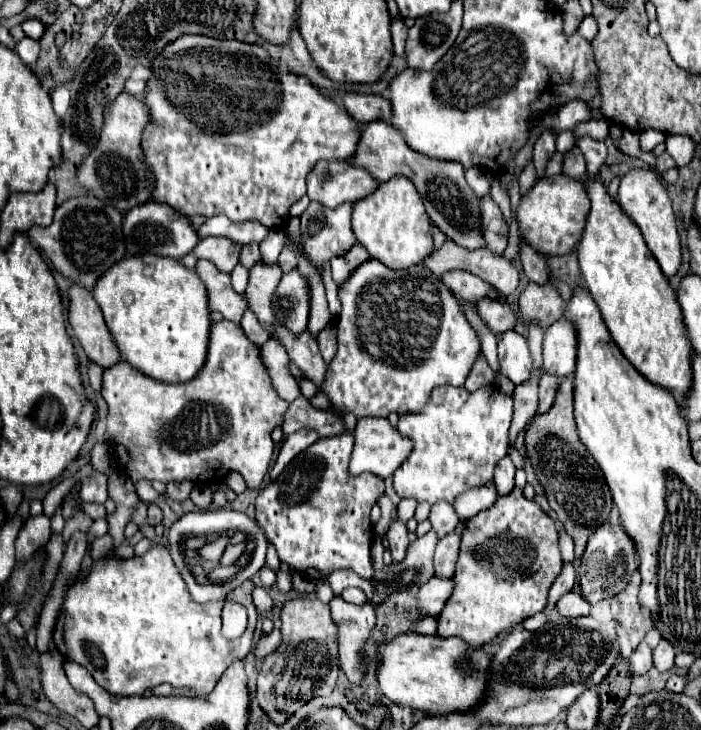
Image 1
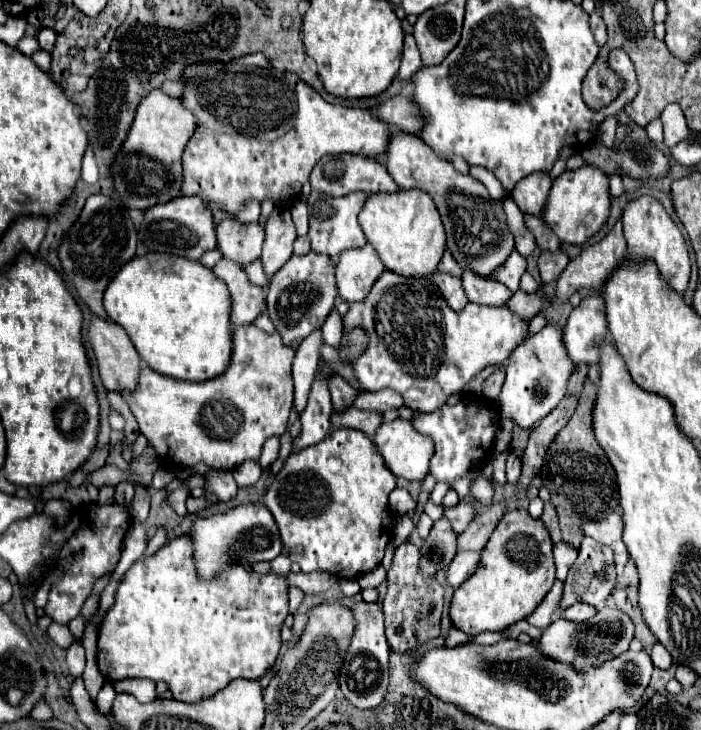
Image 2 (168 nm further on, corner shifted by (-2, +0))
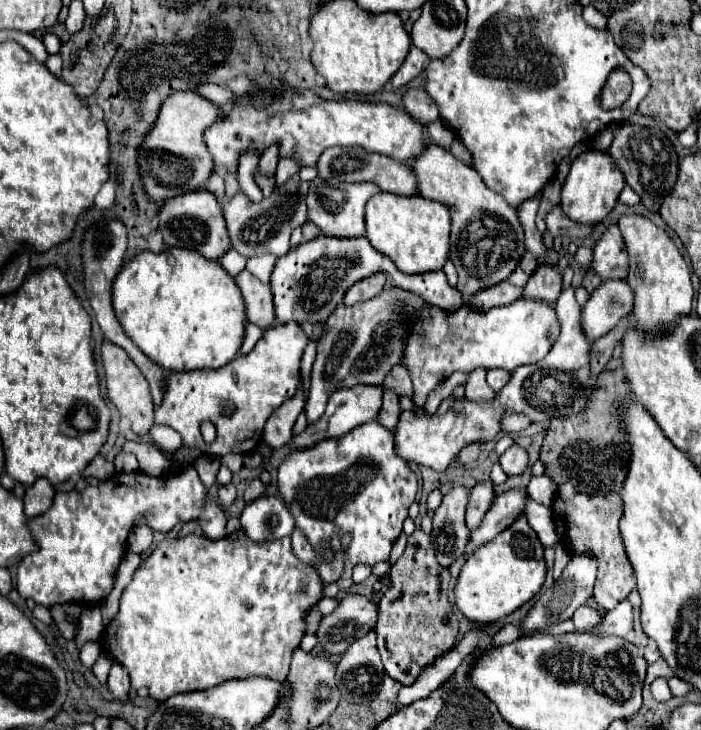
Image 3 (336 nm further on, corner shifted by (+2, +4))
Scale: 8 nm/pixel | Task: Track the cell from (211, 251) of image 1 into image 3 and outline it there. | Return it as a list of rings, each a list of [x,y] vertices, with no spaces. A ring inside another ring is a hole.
[[[294,174],[282,186],[274,186],[274,192],[268,198],[262,198],[260,202],[252,202],[244,192],[236,192],[222,206],[228,232],[232,238],[232,248],[246,258],[252,258],[256,254],[284,256],[290,250],[292,230],[308,222],[308,208],[306,208],[308,188],[310,182],[304,182],[298,174]]]

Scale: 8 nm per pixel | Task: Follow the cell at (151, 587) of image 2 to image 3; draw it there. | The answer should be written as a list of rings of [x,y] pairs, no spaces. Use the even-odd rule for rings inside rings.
[[[240,528],[236,532],[232,532],[226,538],[220,540],[208,540],[206,536],[184,536],[184,538],[176,538],[176,540],[164,540],[158,544],[158,548],[146,558],[146,562],[142,562],[142,566],[136,570],[132,582],[128,584],[128,588],[122,592],[120,598],[120,610],[116,614],[116,618],[108,624],[108,628],[104,628],[104,638],[106,638],[106,654],[120,662],[122,666],[128,668],[130,672],[130,682],[132,688],[148,688],[148,696],[164,702],[170,696],[176,694],[184,694],[184,692],[196,692],[196,690],[208,690],[216,684],[222,684],[226,680],[232,678],[250,678],[250,676],[266,676],[266,678],[274,678],[284,682],[288,676],[288,668],[290,668],[290,660],[292,660],[292,652],[300,646],[302,636],[306,632],[306,614],[308,610],[312,610],[318,600],[324,596],[324,582],[320,580],[318,572],[314,566],[306,566],[304,562],[300,562],[294,552],[292,552],[292,542],[290,536],[280,538],[280,540],[266,540],[266,542],[254,542],[246,536],[246,532]],[[306,582],[306,588],[300,590],[300,584]]]

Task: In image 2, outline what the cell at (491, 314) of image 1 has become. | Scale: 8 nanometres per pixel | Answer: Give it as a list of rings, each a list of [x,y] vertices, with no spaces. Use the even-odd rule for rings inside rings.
[[[518,290],[518,292],[512,294],[512,298],[508,300],[506,306],[508,306],[508,308],[512,310],[512,314],[516,314],[518,318],[530,320],[530,318],[534,318],[542,308],[546,308],[546,296],[542,296],[540,292],[524,294],[522,290]]]

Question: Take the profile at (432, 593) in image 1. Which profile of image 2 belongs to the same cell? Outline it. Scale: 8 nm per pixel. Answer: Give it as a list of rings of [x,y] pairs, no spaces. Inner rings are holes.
[[[480,552],[476,554],[456,554],[456,558],[450,562],[446,570],[446,584],[456,590],[462,582],[470,578],[470,574],[476,570],[480,562]]]

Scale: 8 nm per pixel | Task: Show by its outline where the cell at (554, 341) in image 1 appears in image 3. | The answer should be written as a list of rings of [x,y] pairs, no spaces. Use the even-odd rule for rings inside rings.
[[[604,280],[582,308],[582,326],[588,340],[602,338],[620,318],[632,314],[634,290],[626,280]]]

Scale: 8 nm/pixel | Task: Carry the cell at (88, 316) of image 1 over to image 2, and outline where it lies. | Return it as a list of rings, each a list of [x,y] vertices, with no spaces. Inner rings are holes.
[[[98,316],[90,318],[90,328],[88,328],[88,340],[92,344],[92,350],[96,354],[98,360],[98,368],[100,368],[100,378],[104,382],[104,386],[108,390],[114,392],[122,392],[122,390],[134,390],[136,388],[136,380],[138,380],[138,372],[140,372],[140,356],[134,348],[134,344],[130,342],[126,330],[112,322],[112,320],[104,320]]]

